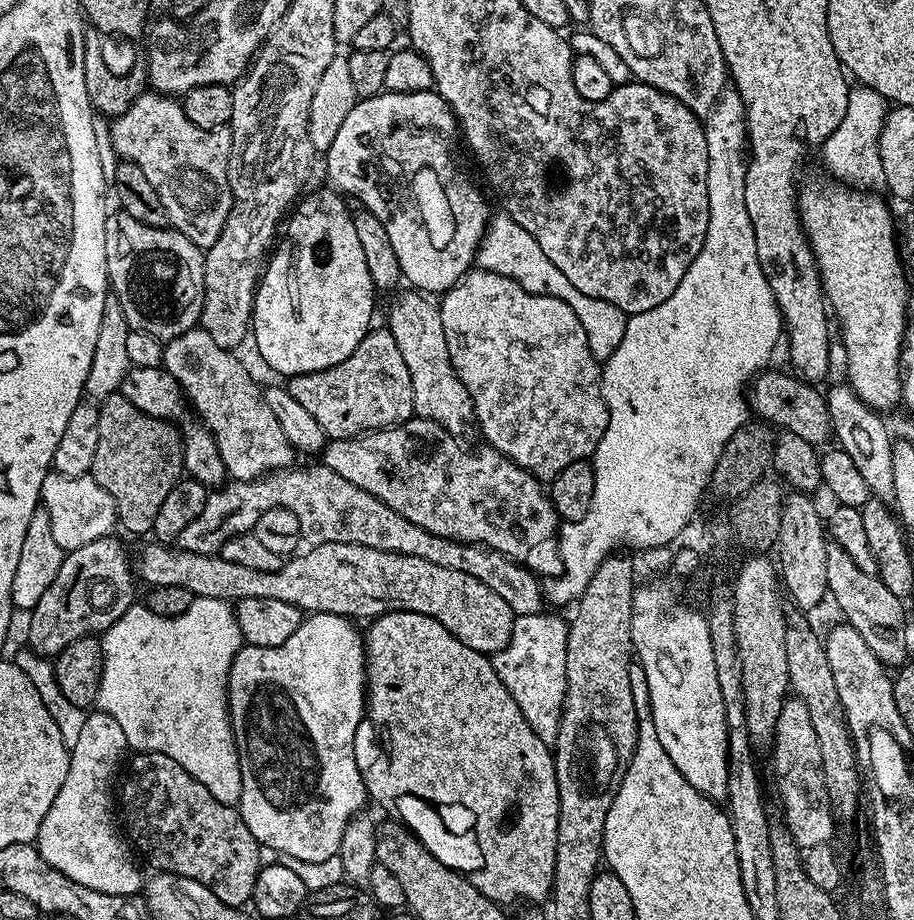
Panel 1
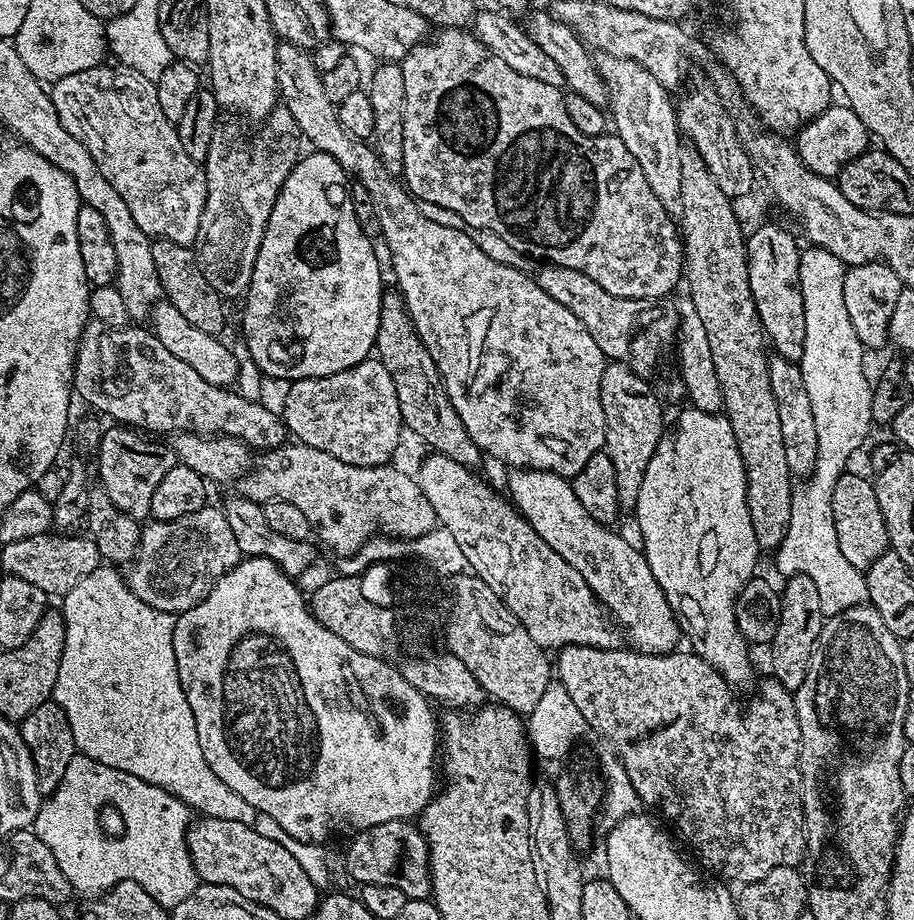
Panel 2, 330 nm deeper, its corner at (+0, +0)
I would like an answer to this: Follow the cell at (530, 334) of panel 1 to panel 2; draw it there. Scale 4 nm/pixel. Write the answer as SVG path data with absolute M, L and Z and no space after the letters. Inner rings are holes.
M384 202L377 203L378 222L380 223L380 236L388 243L392 251L392 268L396 271L398 291L404 297L404 305L408 308L410 318L426 346L430 350L430 358L434 358L436 369L440 372L440 380L444 383L446 394L458 414L462 418L462 426L466 426L466 434L476 443L481 453L489 452L496 460L504 464L512 464L516 470L531 470L534 472L553 472L565 478L571 478L590 462L595 452L604 448L604 407L600 397L602 386L602 374L606 357L602 350L598 350L598 342L590 338L586 326L562 306L562 302L554 302L546 290L542 290L533 282L531 275L527 272L519 272L517 268L506 266L502 262L494 262L490 254L478 250L474 242L468 236L464 228L451 228L450 226L438 226L427 215L412 216L400 224L400 212L396 208L387 208Z

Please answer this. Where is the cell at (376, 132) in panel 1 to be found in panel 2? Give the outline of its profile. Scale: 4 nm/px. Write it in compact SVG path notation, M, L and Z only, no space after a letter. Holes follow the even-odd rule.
M309 151L303 160L294 166L294 170L286 178L278 198L274 202L274 210L270 210L270 218L266 222L266 230L262 234L262 246L258 250L258 258L254 262L254 274L246 293L244 304L244 344L252 355L252 360L268 376L276 380L291 382L306 378L322 378L330 374L338 374L347 368L353 368L358 362L369 359L376 346L376 335L380 325L380 260L372 249L373 241L358 226L358 218L354 214L352 193L349 185L343 184L345 165L339 160L330 158L330 154Z

